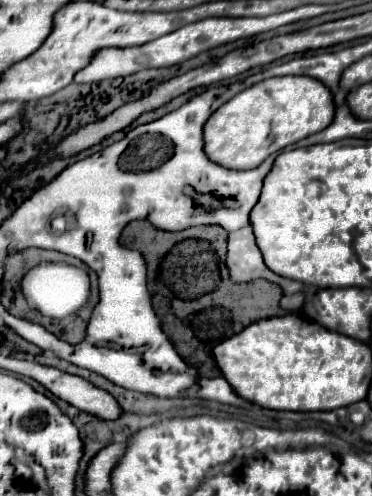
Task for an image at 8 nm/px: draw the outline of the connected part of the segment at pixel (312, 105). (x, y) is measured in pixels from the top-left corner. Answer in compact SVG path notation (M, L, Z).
M280 76L242 90L220 106L204 126L204 146L210 160L244 170L262 164L270 154L312 136L332 122L332 94L310 76Z

